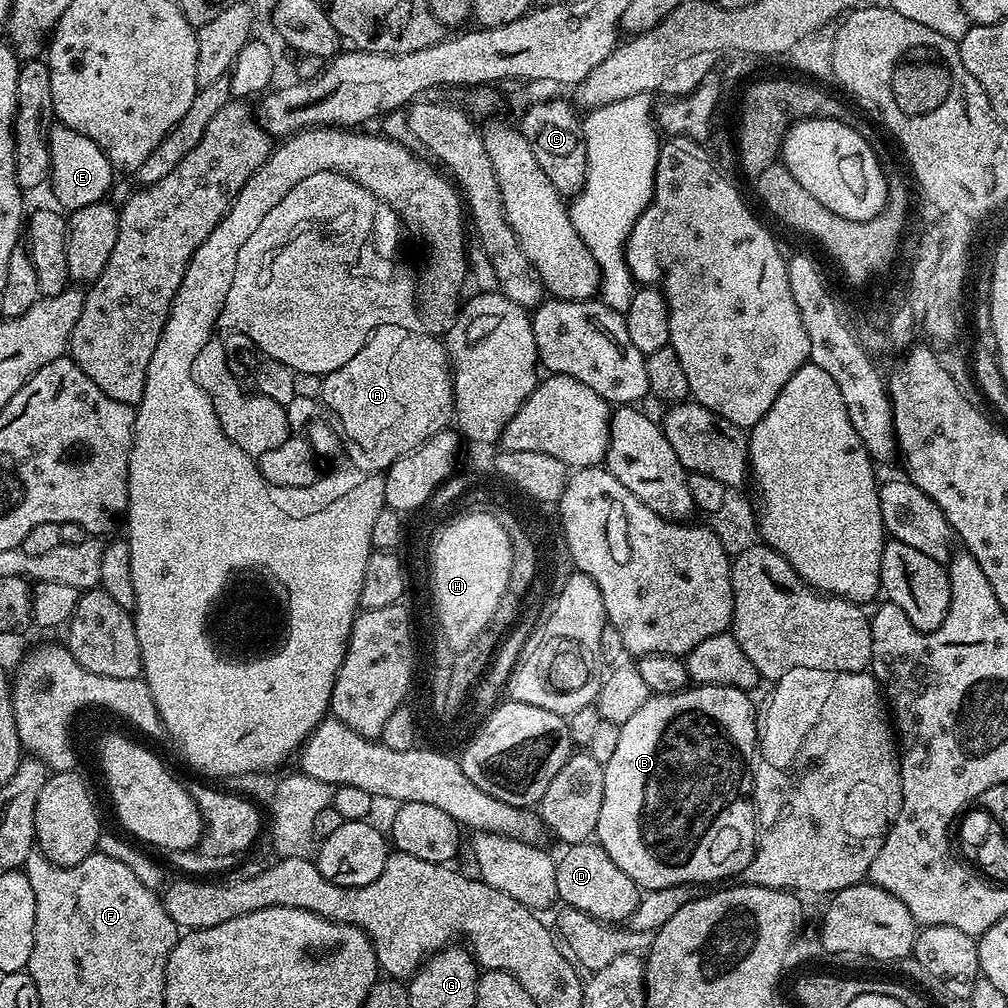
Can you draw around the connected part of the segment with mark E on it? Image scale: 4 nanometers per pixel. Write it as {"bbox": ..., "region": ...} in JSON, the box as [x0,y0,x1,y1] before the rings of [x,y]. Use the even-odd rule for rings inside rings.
{"bbox":[48,122,114,210],"region":[[[59,122],[53,123],[48,141],[52,167],[50,189],[57,200],[55,203],[64,210],[101,203],[109,195],[114,181],[114,169],[104,151],[90,142],[86,134],[78,134],[78,130],[70,130],[70,126]]]}

